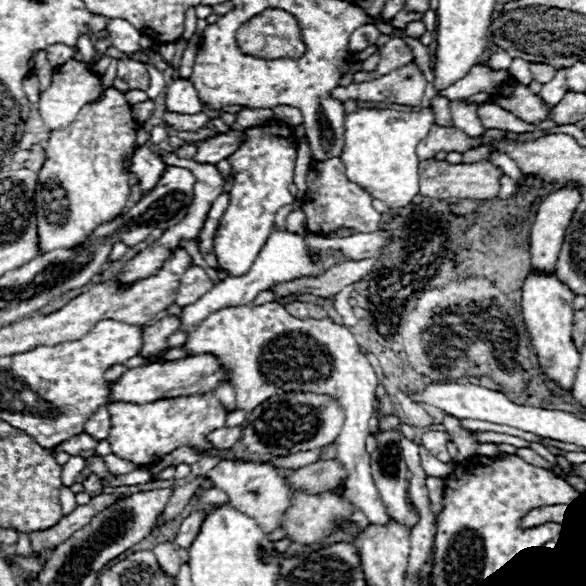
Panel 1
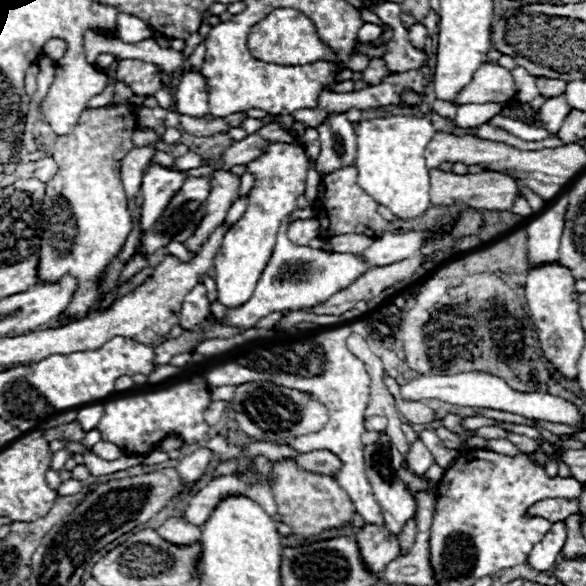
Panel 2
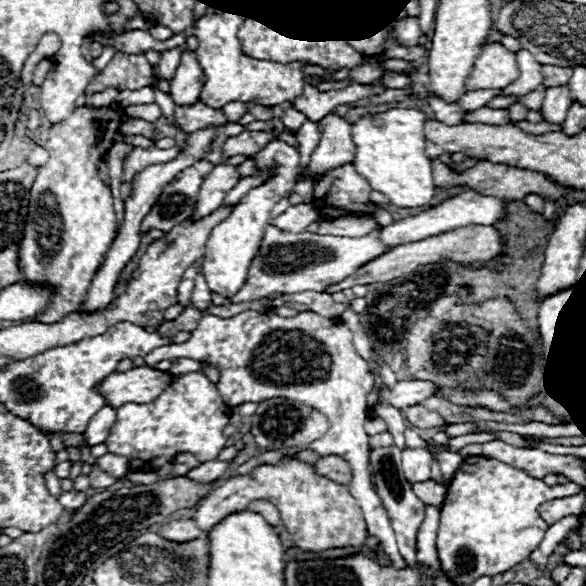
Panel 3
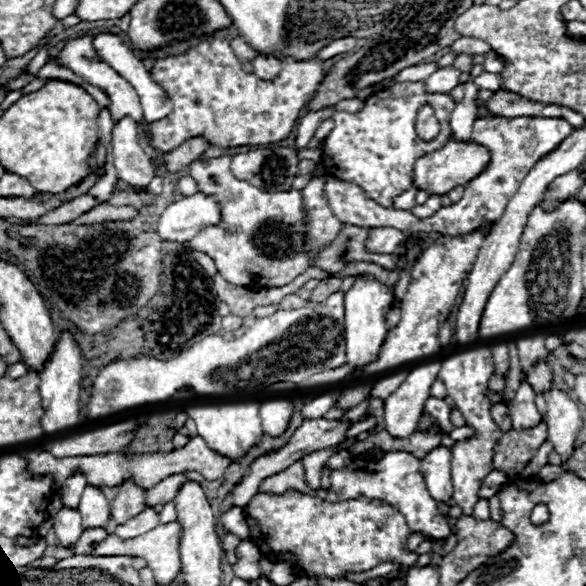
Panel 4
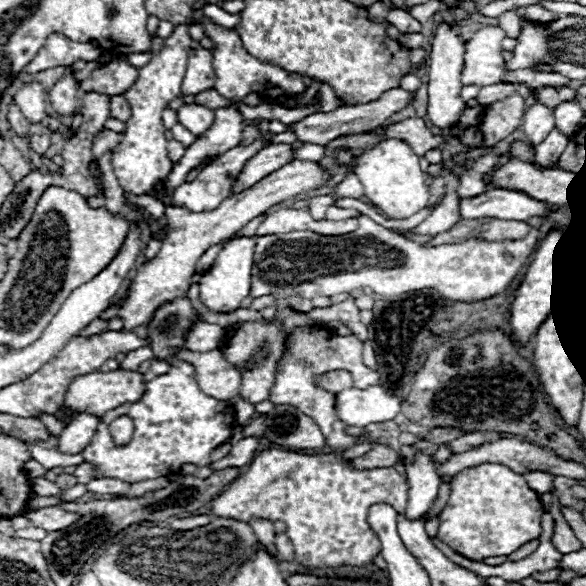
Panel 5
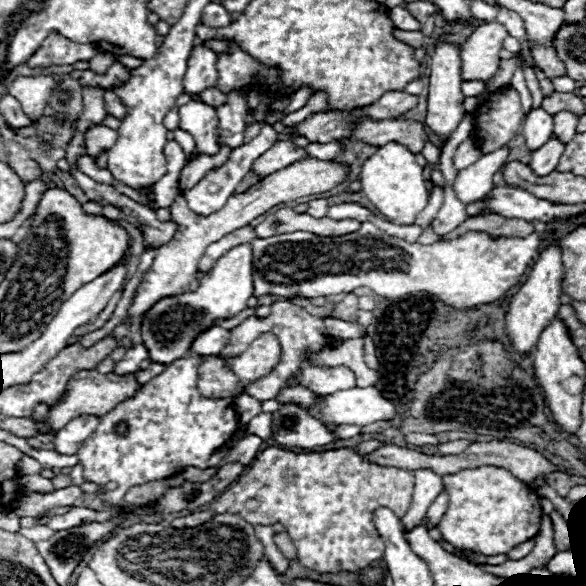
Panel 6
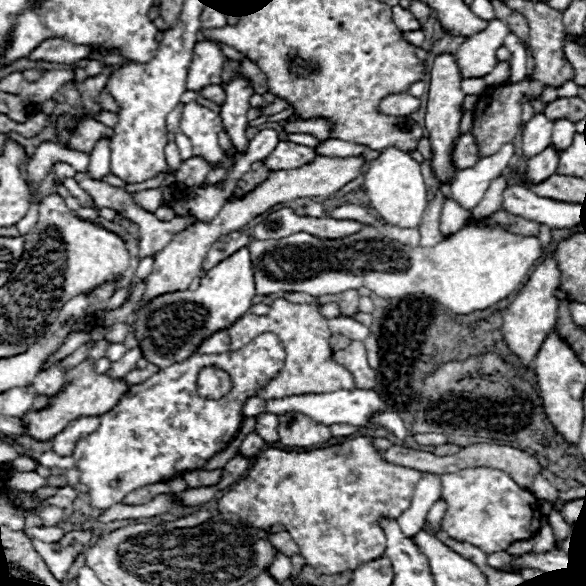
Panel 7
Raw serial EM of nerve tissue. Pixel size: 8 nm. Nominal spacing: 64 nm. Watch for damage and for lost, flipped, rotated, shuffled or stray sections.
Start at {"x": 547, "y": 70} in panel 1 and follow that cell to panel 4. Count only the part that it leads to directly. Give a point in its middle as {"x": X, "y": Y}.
{"x": 88, "y": 539}

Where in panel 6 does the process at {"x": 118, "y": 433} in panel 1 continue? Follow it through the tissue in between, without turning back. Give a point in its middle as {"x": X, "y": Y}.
{"x": 172, "y": 425}

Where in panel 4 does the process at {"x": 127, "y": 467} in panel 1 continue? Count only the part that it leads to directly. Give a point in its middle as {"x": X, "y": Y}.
{"x": 445, "y": 79}

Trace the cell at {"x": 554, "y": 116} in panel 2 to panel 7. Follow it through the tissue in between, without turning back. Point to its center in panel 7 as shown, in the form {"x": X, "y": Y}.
{"x": 537, "y": 136}

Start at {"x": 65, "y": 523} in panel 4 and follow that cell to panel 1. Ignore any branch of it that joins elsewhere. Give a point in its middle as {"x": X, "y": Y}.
{"x": 581, "y": 77}

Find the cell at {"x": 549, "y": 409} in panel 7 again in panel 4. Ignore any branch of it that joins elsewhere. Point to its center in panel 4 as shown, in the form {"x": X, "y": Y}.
{"x": 23, "y": 315}

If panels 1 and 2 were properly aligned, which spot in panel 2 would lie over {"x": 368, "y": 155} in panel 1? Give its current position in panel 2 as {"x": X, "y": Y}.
{"x": 377, "y": 161}

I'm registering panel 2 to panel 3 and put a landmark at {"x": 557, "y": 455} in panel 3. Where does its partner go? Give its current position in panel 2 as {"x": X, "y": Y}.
{"x": 557, "y": 450}

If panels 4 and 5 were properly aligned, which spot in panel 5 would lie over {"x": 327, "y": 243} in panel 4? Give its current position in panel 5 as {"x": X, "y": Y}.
{"x": 248, "y": 344}

